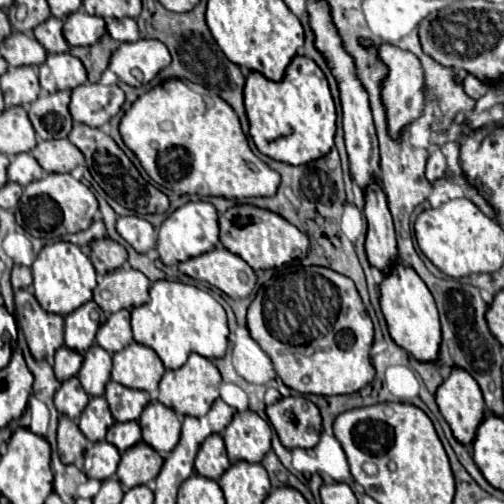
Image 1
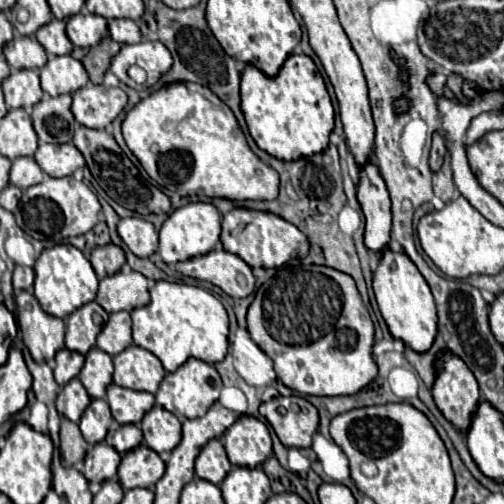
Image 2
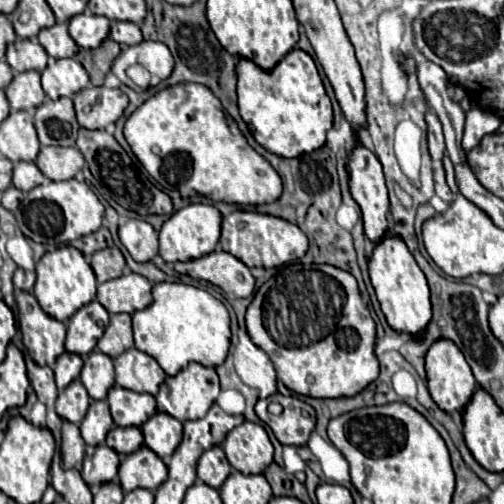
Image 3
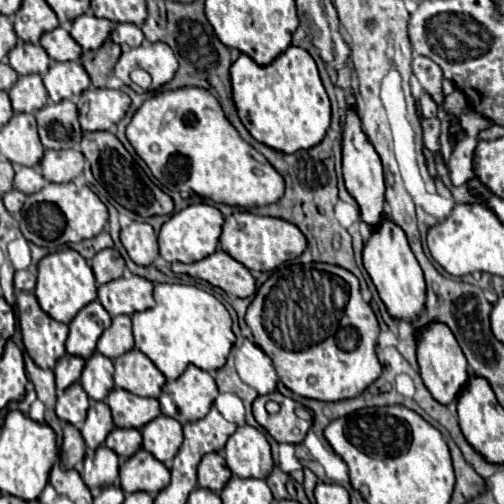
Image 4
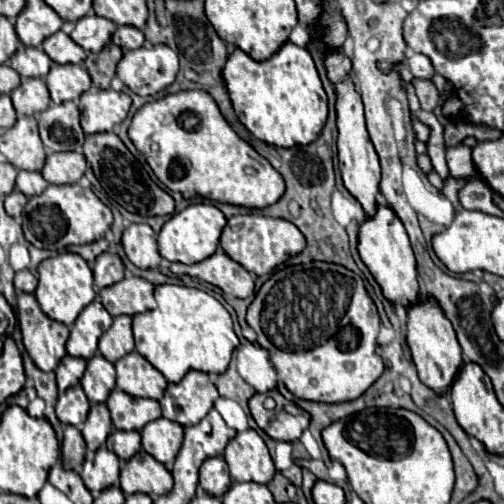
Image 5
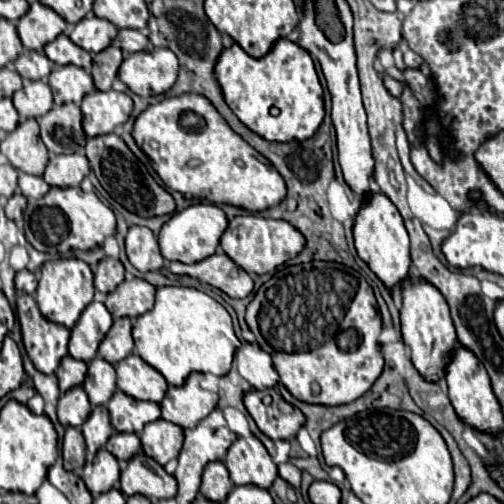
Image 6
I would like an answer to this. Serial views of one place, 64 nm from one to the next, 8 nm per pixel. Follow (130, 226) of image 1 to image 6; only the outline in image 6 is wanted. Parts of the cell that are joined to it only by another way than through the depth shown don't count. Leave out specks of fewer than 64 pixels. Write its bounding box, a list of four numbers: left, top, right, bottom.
[126,226,164,272]

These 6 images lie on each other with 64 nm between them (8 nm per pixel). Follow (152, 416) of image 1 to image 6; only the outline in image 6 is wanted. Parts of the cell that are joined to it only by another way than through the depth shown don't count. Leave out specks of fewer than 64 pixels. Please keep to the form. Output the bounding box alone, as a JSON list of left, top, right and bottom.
[142,420,182,464]

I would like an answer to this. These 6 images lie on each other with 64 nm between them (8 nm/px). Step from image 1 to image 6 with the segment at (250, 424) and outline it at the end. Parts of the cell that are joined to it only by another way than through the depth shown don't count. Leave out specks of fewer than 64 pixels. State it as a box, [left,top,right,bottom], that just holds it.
[224,432,278,488]

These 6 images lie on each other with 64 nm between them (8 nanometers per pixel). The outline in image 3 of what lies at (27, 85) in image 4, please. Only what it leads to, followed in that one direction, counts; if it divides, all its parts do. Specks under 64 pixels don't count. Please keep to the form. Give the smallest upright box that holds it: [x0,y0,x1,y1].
[4,70,44,110]

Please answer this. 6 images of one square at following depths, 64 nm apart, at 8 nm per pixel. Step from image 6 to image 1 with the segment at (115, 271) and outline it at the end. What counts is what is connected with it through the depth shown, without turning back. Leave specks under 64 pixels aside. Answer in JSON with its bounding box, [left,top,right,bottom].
[90,238,126,274]

